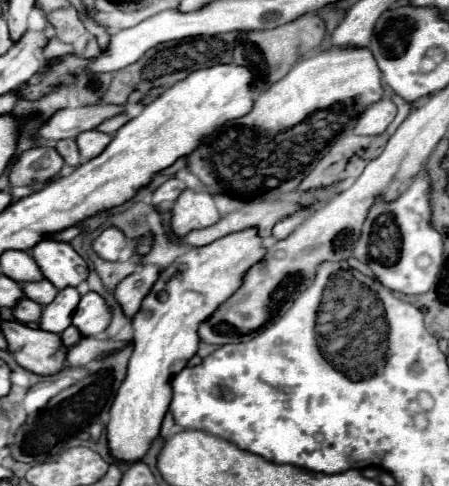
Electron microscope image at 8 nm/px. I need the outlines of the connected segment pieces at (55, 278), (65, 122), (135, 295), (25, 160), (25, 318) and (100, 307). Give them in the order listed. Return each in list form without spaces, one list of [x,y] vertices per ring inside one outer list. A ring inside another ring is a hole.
[[[51,238],[41,240],[31,250],[31,256],[39,264],[43,276],[59,290],[77,286],[89,276],[87,262],[67,242],[57,242]]]
[[[95,104],[83,108],[65,108],[59,110],[47,124],[41,126],[39,136],[43,140],[63,140],[77,138],[85,130],[97,128],[103,120],[109,120],[121,112],[125,112],[125,104]]]
[[[143,264],[139,272],[129,274],[125,280],[121,280],[115,288],[115,298],[123,306],[123,312],[133,318],[139,312],[139,306],[143,298],[151,292],[153,284],[159,278],[159,266],[157,264]]]
[[[37,146],[19,156],[9,174],[9,186],[31,186],[33,182],[47,182],[63,168],[63,158],[55,148]]]
[[[21,298],[11,312],[13,312],[15,320],[19,320],[23,324],[29,324],[29,322],[37,322],[41,318],[43,306],[39,306],[37,302],[33,302],[29,298]]]
[[[97,292],[81,296],[81,302],[73,314],[73,324],[79,328],[83,336],[97,336],[109,326],[109,322],[111,308]]]

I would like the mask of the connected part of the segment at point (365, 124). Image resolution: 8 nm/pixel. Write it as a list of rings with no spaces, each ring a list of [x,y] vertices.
[[[383,98],[379,102],[371,104],[359,116],[359,122],[357,122],[353,132],[359,136],[379,136],[393,122],[395,114],[397,114],[397,106],[389,98]]]

